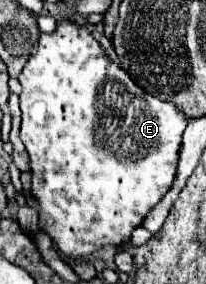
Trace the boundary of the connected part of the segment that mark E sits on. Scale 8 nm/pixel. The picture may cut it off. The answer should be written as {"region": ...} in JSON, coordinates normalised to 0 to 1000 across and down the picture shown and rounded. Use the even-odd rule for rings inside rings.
{"region":[[[291,74],[262,116],[233,123],[194,123],[194,151],[184,151],[184,180],[175,194],[155,194],[126,222],[126,236],[97,257],[97,299],[107,299],[107,327],[97,327],[97,384],[107,384],[107,454],[97,454],[97,489],[126,511],[126,532],[146,546],[146,609],[155,609],[155,694],[184,708],[194,722],[194,813],[214,813],[282,870],[272,884],[291,884],[301,905],[320,912],[388,912],[408,898],[466,891],[476,877],[544,863],[544,870],[583,870],[592,856],[612,856],[631,842],[631,820],[689,785],[689,771],[709,764],[709,750],[806,687],[806,673],[825,665],[845,616],[854,616],[854,574],[864,574],[864,532],[874,532],[874,504],[883,504],[883,468],[913,440],[913,426],[893,419],[883,398],[854,391],[854,377],[835,363],[777,356],[738,335],[718,335],[699,313],[680,313],[621,257],[602,257],[563,222],[544,222],[544,208],[515,194],[515,180],[495,173],[495,158],[437,123],[437,109],[340,81],[340,74]],[[534,525],[641,525],[641,546],[563,546]]]}

